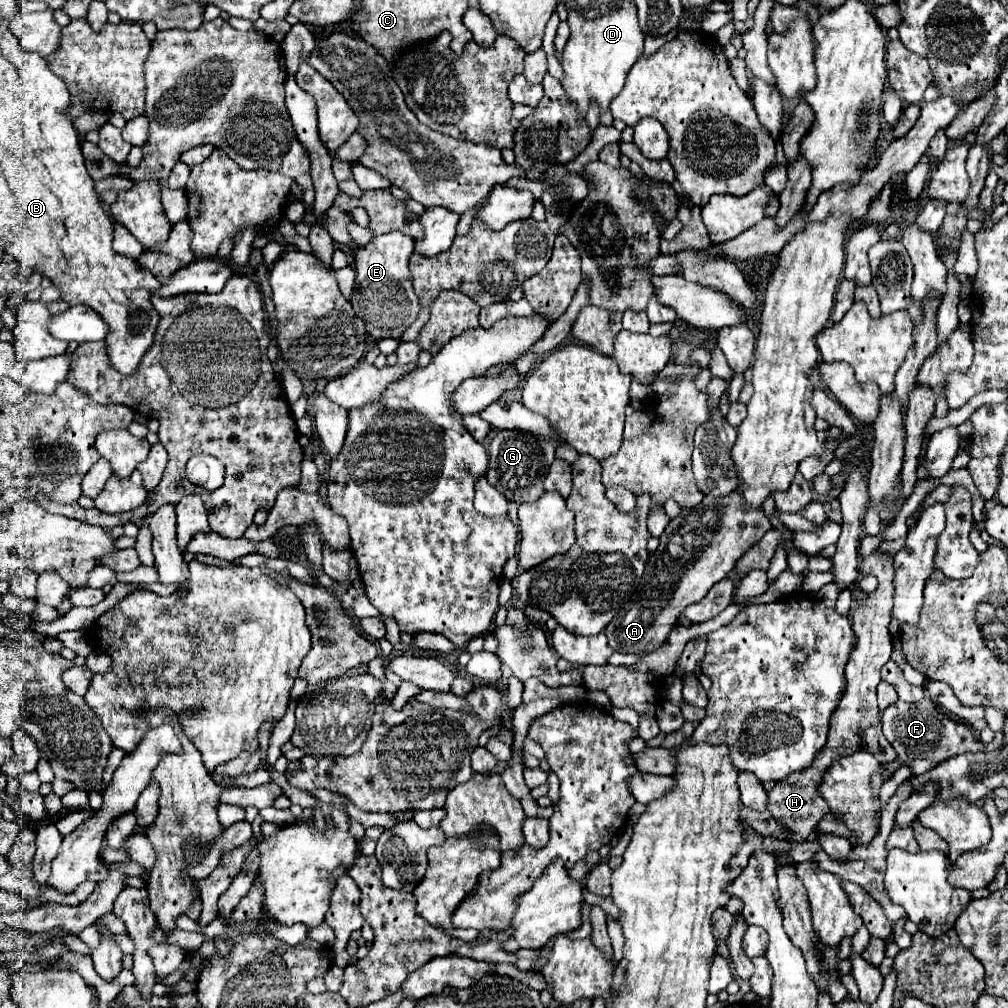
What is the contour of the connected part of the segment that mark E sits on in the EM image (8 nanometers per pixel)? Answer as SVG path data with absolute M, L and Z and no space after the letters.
M404 233L378 235L368 247L356 251L356 283L350 297L350 305L364 321L366 333L372 339L400 339L406 327L410 327L420 311L418 297L412 285L412 273L408 267L414 253L414 241Z

